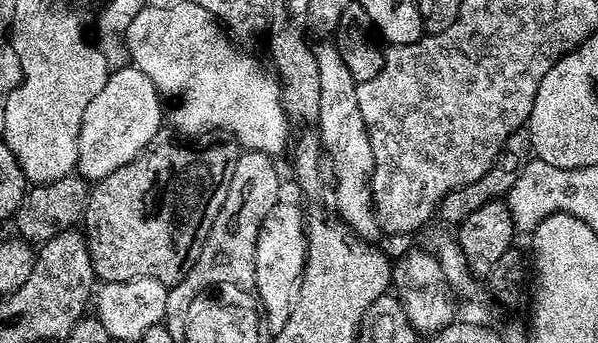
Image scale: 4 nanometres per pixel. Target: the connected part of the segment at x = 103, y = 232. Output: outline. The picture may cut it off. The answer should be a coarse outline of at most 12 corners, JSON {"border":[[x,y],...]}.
{"border":[[156,134],[90,189],[102,283],[199,260],[237,143]]}

